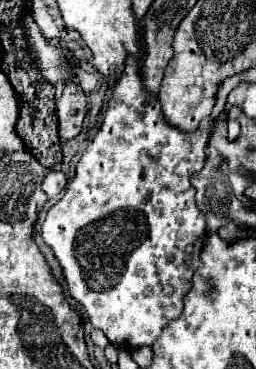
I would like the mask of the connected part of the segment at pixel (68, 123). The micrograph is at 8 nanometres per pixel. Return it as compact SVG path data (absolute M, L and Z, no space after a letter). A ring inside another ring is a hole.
M75 80L65 82L63 94L57 100L57 116L61 138L75 138L81 132L83 120L87 116L87 98Z

